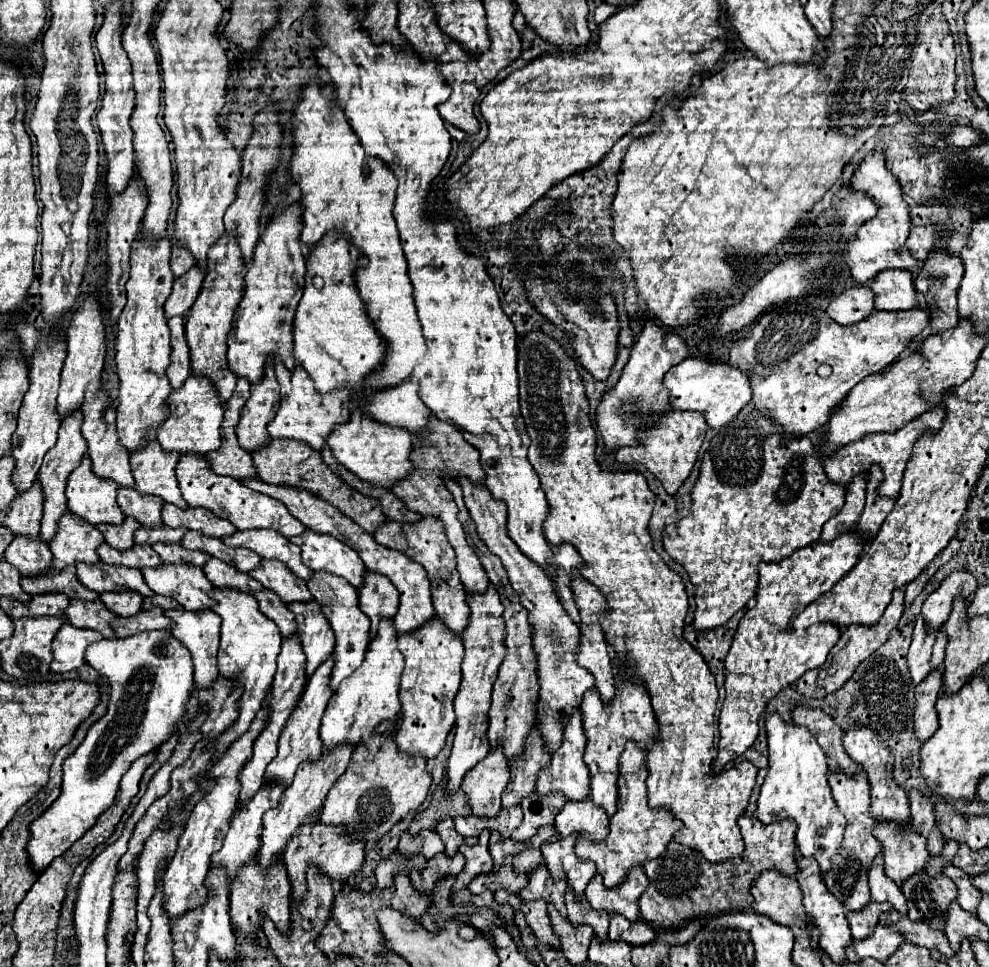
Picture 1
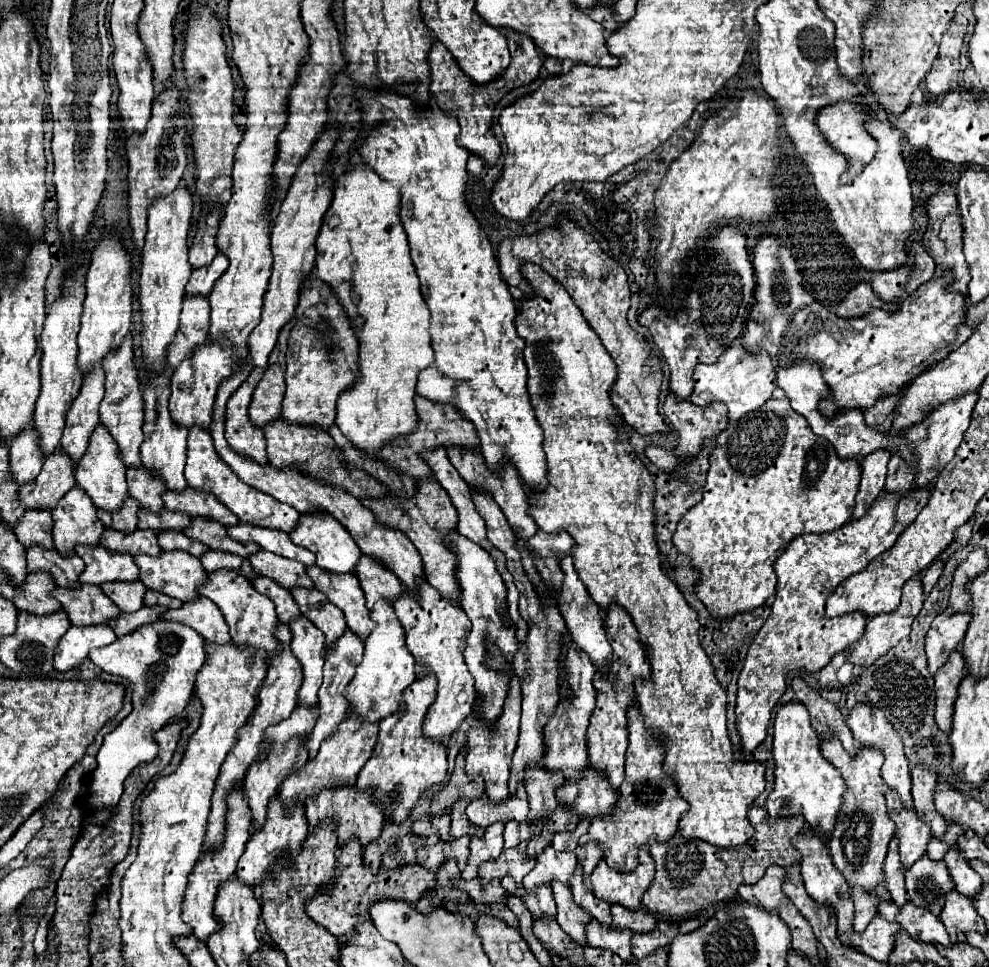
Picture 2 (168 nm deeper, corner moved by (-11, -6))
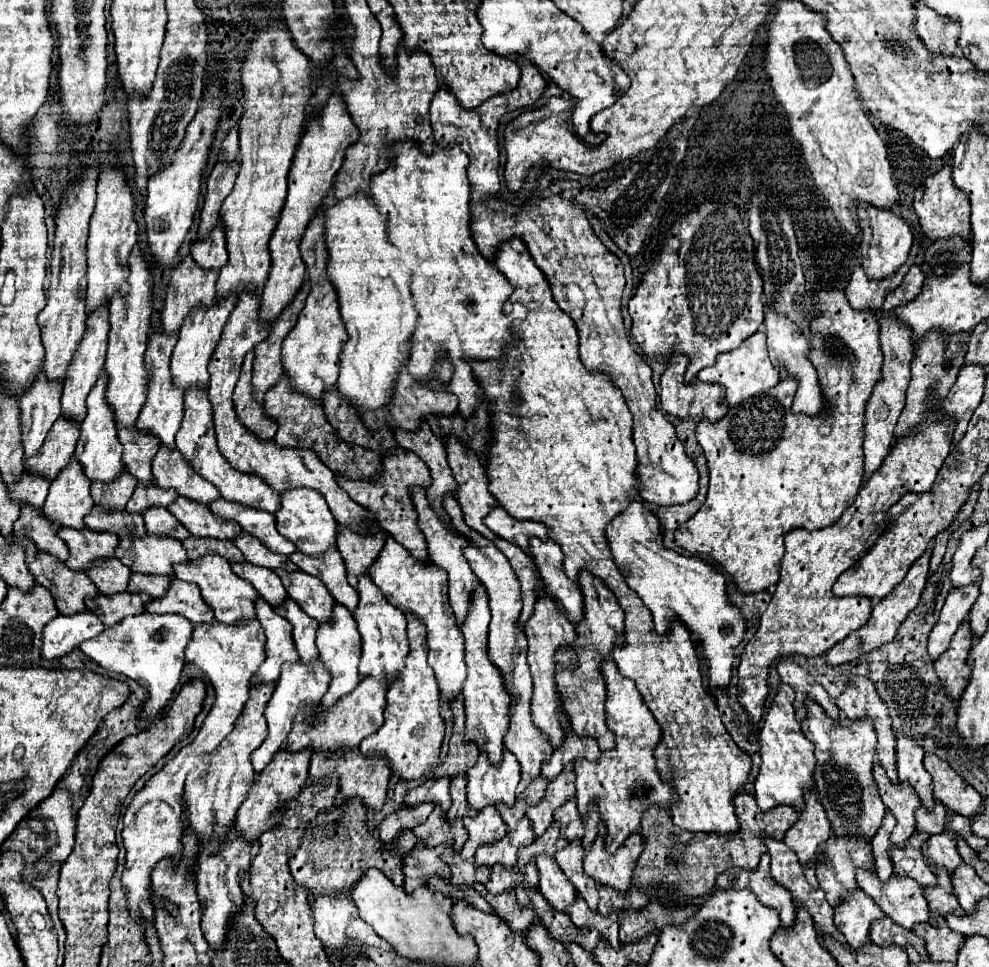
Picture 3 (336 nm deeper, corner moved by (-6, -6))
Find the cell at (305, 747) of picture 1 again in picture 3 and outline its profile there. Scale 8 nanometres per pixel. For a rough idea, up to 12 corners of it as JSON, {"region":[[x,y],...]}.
{"region":[[336,604],[318,628],[320,662],[330,672],[322,710],[358,682],[360,632]]}

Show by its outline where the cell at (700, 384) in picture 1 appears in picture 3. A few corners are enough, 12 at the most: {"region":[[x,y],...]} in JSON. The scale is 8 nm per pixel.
{"region":[[762,330],[696,378],[738,406],[780,382]]}

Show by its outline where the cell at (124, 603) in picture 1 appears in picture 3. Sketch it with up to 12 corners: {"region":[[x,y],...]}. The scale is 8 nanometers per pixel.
{"region":[[102,564],[88,576],[102,594],[126,592],[132,572]]}

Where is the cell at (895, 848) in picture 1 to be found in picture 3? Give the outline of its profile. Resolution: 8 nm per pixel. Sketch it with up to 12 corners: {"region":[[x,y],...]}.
{"region":[[880,764],[874,780],[898,822],[890,840],[902,848],[922,804],[908,784],[892,784]]}

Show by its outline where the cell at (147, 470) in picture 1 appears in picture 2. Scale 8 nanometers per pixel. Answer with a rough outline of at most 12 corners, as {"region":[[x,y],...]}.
{"region":[[171,368],[145,388],[141,460],[169,490],[183,490],[187,428],[175,428]]}

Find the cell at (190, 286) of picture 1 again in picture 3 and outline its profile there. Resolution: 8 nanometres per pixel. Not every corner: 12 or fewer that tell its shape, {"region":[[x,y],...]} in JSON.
{"region":[[222,224],[194,242],[192,258],[202,270],[226,264]]}

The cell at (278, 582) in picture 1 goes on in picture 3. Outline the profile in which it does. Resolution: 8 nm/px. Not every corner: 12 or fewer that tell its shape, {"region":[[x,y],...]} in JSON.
{"region":[[242,532],[234,544],[246,562],[270,570],[294,570],[288,556],[270,552],[260,540]]}

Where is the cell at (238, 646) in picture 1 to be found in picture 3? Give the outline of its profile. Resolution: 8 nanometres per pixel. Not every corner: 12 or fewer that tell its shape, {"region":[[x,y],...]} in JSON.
{"region":[[222,556],[178,564],[222,624],[256,618],[258,590]]}

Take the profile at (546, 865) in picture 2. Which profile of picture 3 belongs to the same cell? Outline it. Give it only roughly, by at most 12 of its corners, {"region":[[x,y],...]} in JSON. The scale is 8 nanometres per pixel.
{"region":[[554,824],[546,836],[536,838],[518,852],[518,870],[540,854],[556,856],[568,842],[558,836]]}

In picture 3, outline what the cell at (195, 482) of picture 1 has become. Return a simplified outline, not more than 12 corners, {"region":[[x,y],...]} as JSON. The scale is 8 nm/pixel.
{"region":[[206,392],[184,396],[176,450],[224,500],[280,510],[280,494],[234,472],[214,440]]}

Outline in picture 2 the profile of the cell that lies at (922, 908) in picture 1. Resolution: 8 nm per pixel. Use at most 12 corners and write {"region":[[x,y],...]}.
{"region":[[927,854],[905,872],[909,900],[935,916],[955,888]]}

